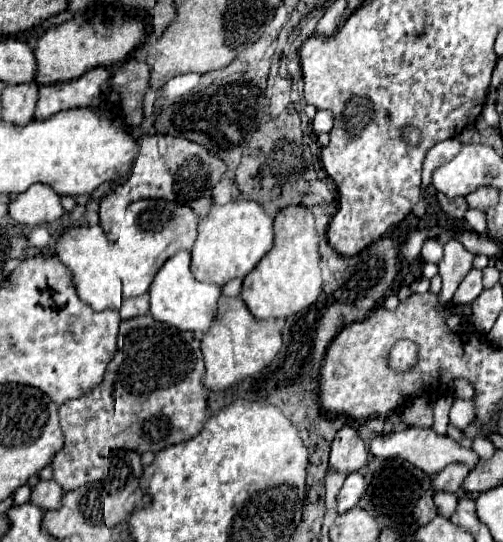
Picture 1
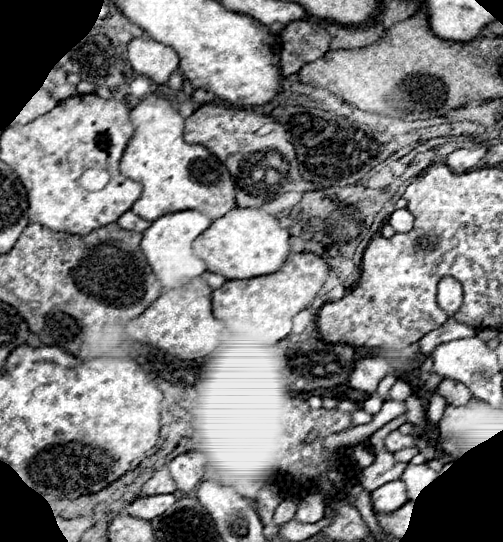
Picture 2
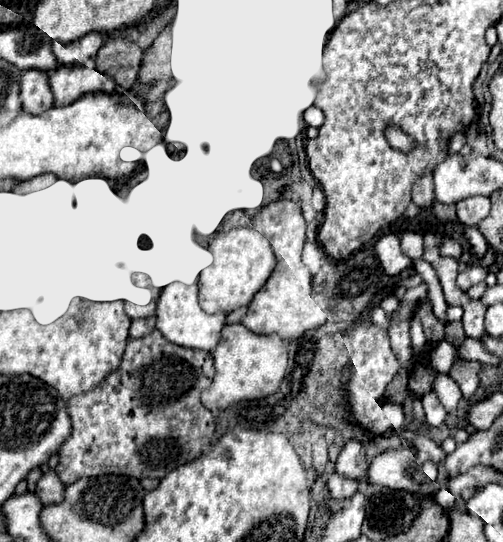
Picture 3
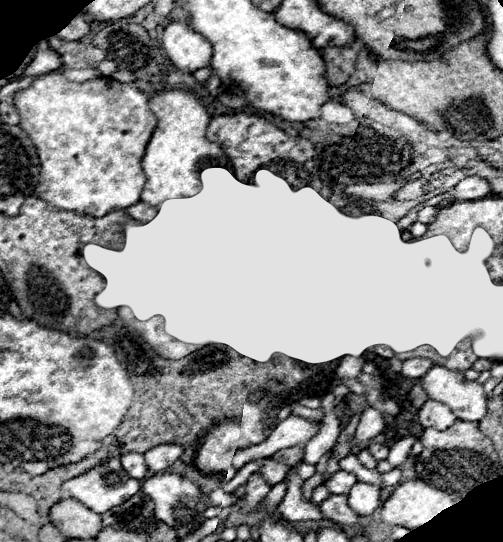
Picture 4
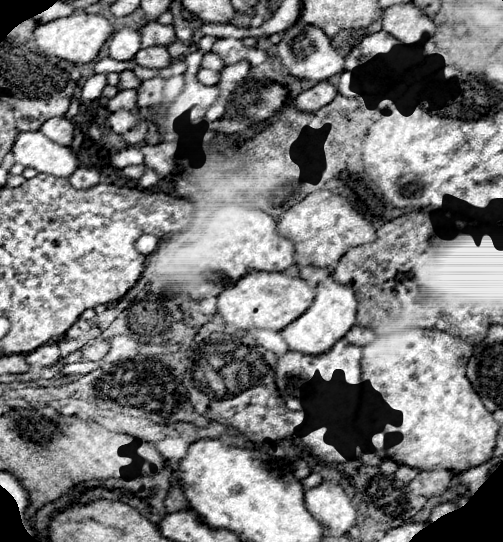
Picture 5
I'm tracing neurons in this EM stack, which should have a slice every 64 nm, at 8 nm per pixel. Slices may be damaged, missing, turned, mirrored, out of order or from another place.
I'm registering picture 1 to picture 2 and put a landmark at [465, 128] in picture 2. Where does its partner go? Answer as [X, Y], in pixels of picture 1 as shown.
[306, 5]

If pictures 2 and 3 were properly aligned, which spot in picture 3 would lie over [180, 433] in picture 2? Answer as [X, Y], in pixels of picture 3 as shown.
[323, 447]

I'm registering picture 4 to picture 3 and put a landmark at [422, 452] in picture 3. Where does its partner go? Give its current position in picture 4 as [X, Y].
[201, 541]

